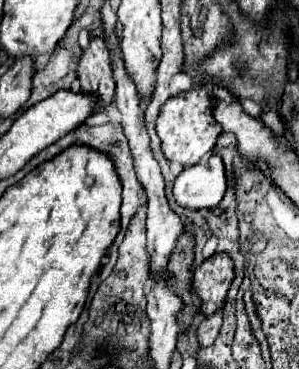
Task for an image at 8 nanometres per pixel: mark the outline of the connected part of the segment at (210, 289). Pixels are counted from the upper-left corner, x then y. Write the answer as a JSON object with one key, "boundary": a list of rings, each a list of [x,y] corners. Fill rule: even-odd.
{"boundary":[[[214,254],[194,270],[192,294],[200,298],[200,314],[212,316],[224,306],[232,278],[234,266],[228,254]]]}

